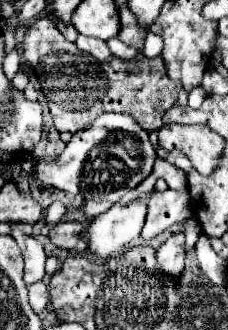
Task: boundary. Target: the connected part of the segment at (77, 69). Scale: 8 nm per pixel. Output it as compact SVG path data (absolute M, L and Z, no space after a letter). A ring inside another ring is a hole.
M38 17L34 25L26 29L22 59L38 79L58 131L76 133L88 127L104 111L124 111L134 115L144 129L160 129L164 125L164 113L176 103L182 89L180 81L168 77L162 55L146 59L140 53L130 61L122 61L112 55L110 61L96 61L92 55L80 51L74 43L64 39L56 25L46 17Z

